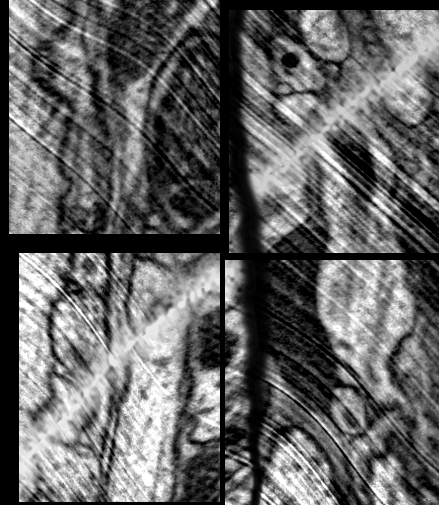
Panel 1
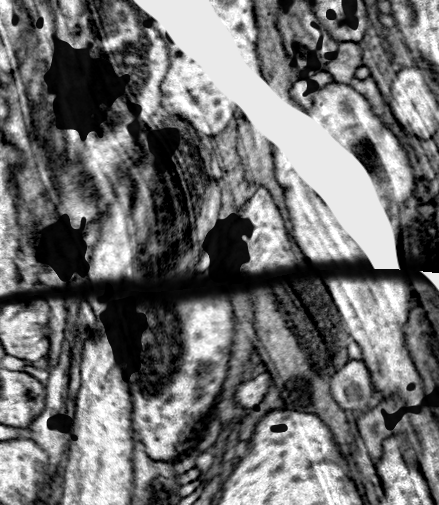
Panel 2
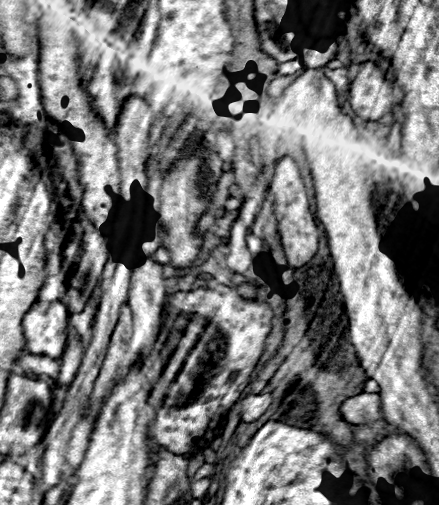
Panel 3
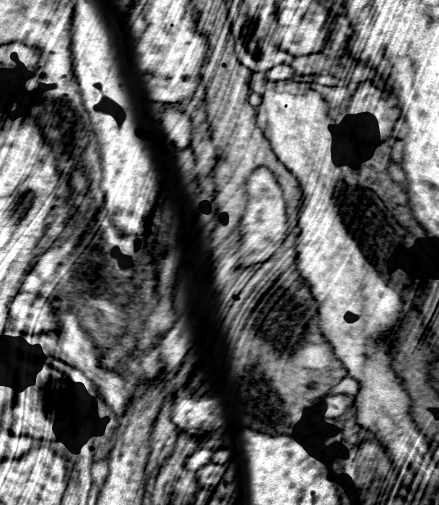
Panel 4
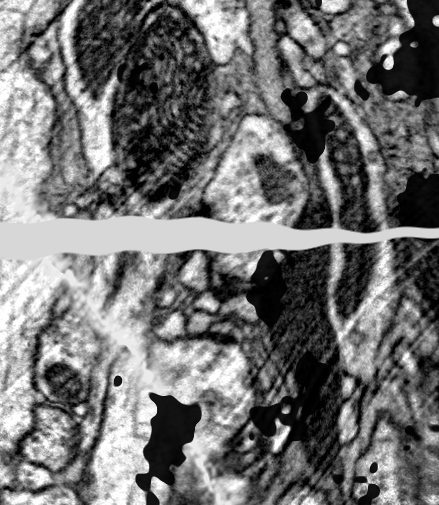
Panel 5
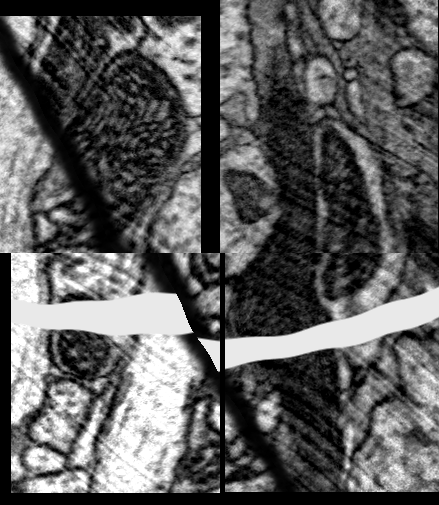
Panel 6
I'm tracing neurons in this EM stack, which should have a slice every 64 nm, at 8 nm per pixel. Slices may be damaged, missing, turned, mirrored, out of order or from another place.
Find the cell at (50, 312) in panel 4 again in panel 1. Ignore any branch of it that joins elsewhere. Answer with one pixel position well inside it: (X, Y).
(76, 343)

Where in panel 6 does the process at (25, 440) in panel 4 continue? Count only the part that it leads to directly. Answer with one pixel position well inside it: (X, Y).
(39, 459)

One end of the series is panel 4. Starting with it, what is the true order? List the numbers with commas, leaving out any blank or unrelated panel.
4, 3, 2, 1, 5, 6

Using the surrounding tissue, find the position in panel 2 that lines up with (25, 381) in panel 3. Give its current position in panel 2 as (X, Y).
(9, 371)

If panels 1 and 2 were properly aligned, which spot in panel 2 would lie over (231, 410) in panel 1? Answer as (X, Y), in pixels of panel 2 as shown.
(188, 416)

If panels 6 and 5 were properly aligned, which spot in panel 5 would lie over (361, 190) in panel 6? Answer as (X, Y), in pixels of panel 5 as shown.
(367, 186)

